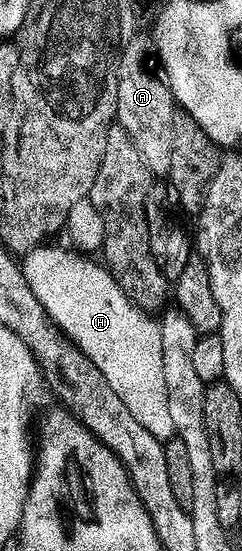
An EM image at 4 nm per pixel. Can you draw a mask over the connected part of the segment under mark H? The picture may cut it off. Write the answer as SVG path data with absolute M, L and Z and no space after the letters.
M54 243L40 244L36 249L23 256L22 268L30 291L34 293L38 299L38 303L44 309L44 312L56 329L99 369L101 375L106 379L108 386L114 391L114 395L118 395L118 399L122 399L122 403L126 403L126 411L130 411L130 415L134 415L134 419L138 419L138 423L142 423L142 427L146 427L146 431L150 431L150 435L161 439L167 439L173 436L174 423L170 420L170 407L166 403L166 378L162 376L162 335L160 334L160 326L157 318L133 305L126 294L116 286L116 282L112 280L111 273L103 264L95 265L94 262L87 261L80 253L71 253L68 249L59 249L58 246L50 244Z

